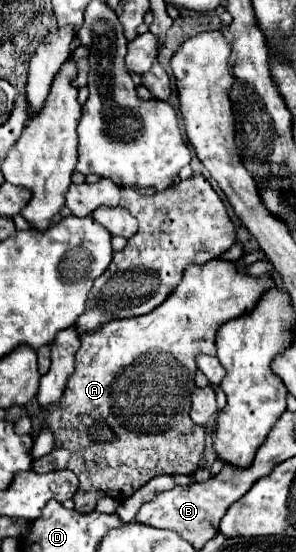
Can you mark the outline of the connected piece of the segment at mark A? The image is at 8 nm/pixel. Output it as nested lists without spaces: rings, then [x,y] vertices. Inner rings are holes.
[[[214,259],[206,261],[204,265],[190,265],[178,283],[178,289],[146,317],[108,321],[102,325],[102,329],[80,337],[82,347],[76,353],[76,369],[66,383],[62,399],[58,405],[54,403],[42,411],[44,423],[48,423],[48,429],[54,433],[54,449],[36,459],[32,469],[36,473],[50,473],[58,469],[70,469],[76,473],[80,489],[74,495],[74,503],[82,513],[94,511],[100,497],[112,497],[118,501],[128,499],[136,489],[146,485],[156,475],[192,475],[202,459],[206,437],[206,427],[196,425],[188,415],[190,393],[196,387],[194,359],[198,353],[216,353],[218,327],[234,317],[250,313],[260,297],[274,287],[278,285],[270,275],[252,277],[242,273],[234,261]],[[94,421],[106,421],[112,429],[116,429],[118,439],[114,443],[94,445],[88,437],[88,429]]]

